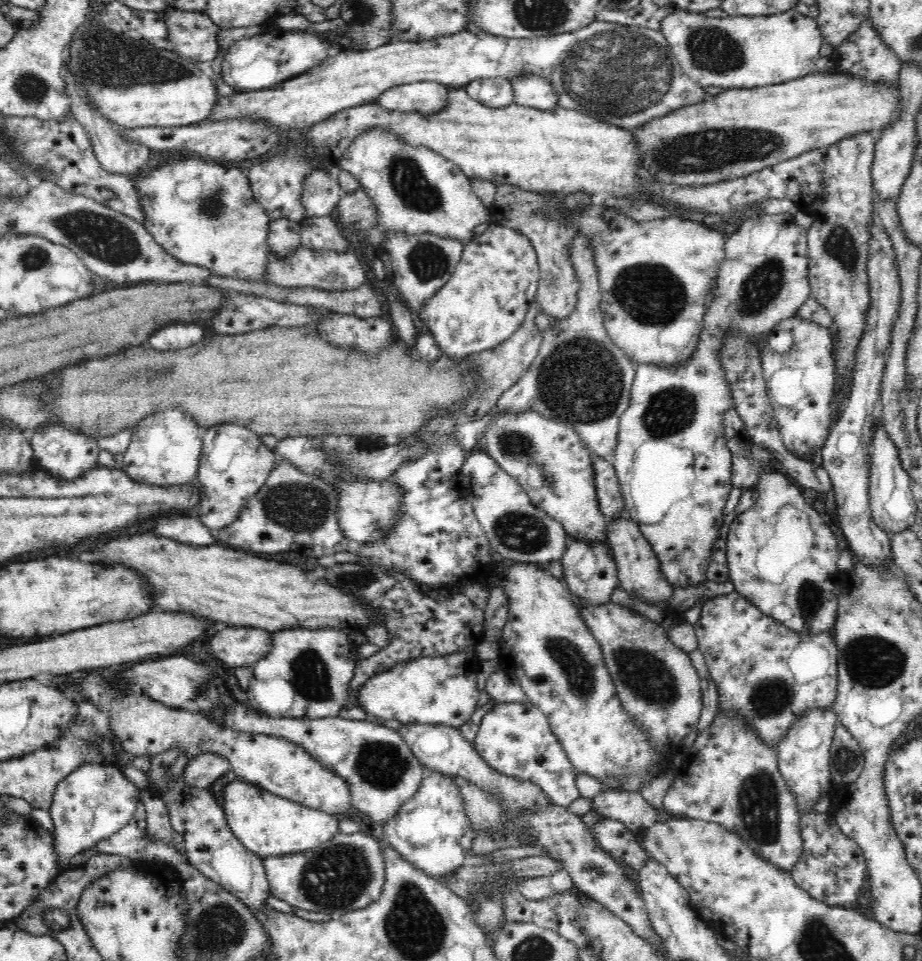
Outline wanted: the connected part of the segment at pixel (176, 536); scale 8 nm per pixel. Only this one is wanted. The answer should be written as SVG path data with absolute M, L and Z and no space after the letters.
M180 514L158 518L152 526L152 533L158 537L176 540L182 544L192 544L192 546L210 546L215 540L211 530L198 518L180 516Z

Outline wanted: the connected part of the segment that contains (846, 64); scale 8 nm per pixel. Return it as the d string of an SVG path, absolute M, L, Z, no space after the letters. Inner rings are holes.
M869 15L860 24L859 30L847 39L839 52L841 57L837 60L835 67L839 72L865 78L867 82L883 84L884 86L894 86L899 82L899 74L903 64L900 62L898 55L890 47L886 47L886 43L880 39L878 31L874 29L873 23L869 21Z

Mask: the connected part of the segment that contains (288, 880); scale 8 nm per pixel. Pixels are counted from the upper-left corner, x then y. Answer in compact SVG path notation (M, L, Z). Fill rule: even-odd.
M338 831L330 840L304 852L263 859L270 892L296 908L325 912L341 917L353 910L366 908L382 894L385 860L381 846L372 835L345 834Z

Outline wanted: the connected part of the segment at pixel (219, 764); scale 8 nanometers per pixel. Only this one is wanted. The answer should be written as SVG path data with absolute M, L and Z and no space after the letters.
M206 752L190 759L181 777L190 786L210 789L211 784L230 768L227 758Z

